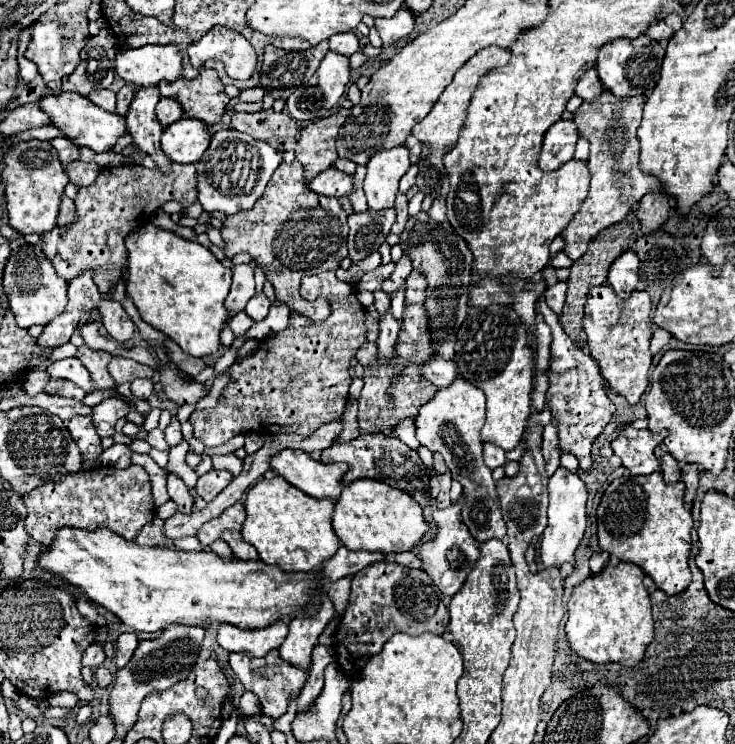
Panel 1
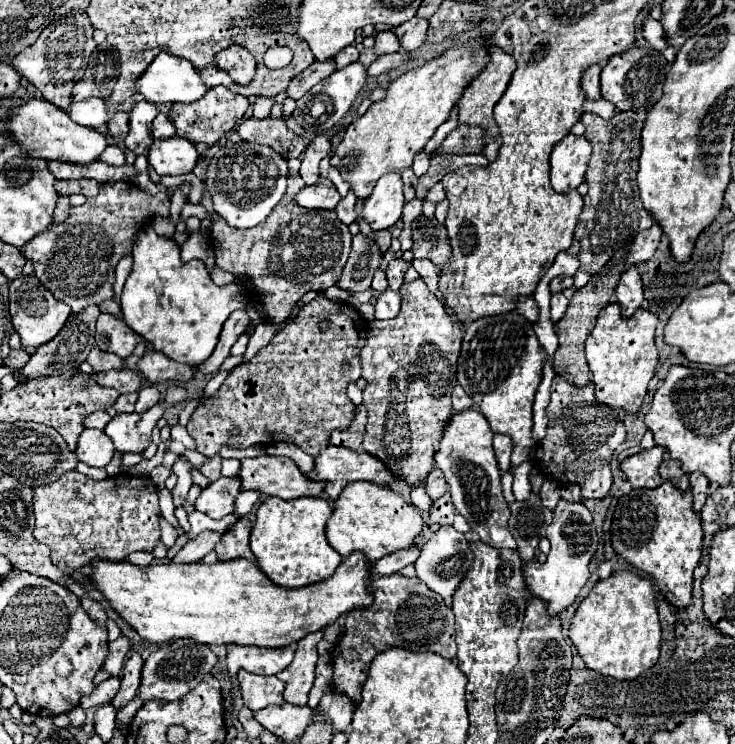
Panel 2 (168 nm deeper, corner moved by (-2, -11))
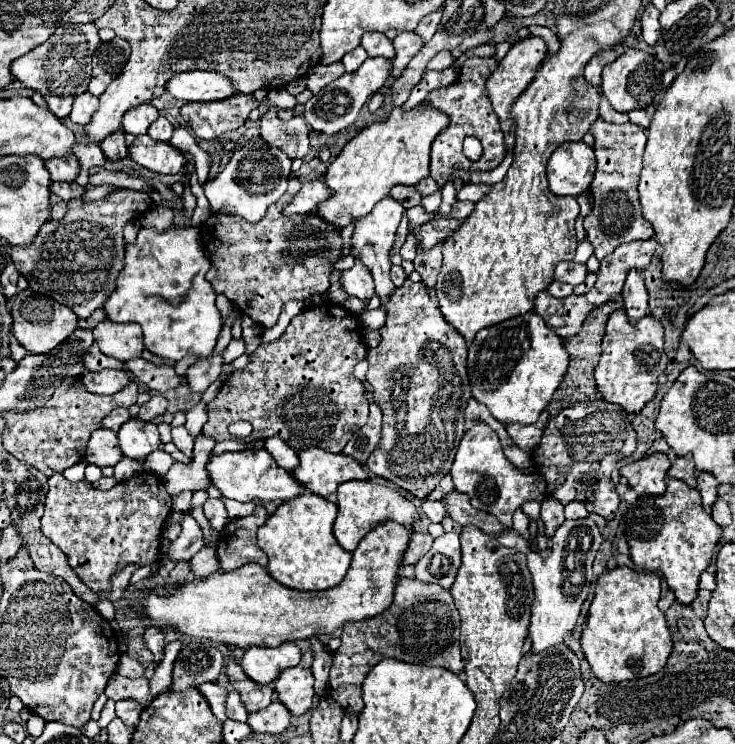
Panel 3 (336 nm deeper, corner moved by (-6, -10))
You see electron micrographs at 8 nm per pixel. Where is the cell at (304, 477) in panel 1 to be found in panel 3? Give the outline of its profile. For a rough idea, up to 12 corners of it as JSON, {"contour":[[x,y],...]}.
{"contour":[[266,450],[212,454],[222,496],[288,502],[306,492]]}

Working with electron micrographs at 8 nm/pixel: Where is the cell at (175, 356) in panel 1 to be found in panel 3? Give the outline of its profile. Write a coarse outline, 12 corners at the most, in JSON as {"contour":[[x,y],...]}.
{"contour":[[144,358],[126,362],[150,390],[160,394],[184,382],[172,364],[156,366]]}

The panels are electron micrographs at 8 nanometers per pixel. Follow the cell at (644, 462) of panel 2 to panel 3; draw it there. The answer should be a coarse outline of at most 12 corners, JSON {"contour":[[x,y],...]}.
{"contour":[[656,452],[622,466],[638,496],[664,494],[668,456]]}

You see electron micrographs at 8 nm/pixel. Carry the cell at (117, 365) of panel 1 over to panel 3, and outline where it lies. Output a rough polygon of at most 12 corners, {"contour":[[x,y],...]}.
{"contour":[[126,370],[86,372],[94,394],[116,394],[130,382]]}

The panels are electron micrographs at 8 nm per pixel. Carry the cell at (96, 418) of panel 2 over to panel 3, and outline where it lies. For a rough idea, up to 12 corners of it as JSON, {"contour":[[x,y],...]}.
{"contour":[[126,408],[112,410],[102,426],[118,430],[126,420],[130,420],[130,412]]}

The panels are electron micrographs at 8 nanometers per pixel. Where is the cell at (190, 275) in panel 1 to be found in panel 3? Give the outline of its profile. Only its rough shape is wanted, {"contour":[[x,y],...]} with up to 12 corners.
{"contour":[[140,228],[104,310],[168,362],[222,330],[198,228]]}

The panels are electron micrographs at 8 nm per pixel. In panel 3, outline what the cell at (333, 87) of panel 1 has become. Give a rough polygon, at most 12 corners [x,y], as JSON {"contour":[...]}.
{"contour":[[366,58],[304,104],[316,132],[354,124],[384,86],[390,60]]}

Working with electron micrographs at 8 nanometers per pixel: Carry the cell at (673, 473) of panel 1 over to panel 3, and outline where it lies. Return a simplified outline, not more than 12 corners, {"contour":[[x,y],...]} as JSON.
{"contour":[[678,458],[668,476],[696,488],[694,462]]}

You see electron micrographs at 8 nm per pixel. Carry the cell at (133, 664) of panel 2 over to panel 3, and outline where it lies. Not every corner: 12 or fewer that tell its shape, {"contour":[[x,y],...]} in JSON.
{"contour":[[132,698],[116,702],[116,716],[138,726],[142,706]]}

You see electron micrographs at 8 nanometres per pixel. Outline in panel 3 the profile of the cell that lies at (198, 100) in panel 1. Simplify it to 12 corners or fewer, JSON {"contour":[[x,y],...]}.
{"contour":[[236,92],[224,102],[188,102],[180,116],[198,138],[240,128],[258,102]]}

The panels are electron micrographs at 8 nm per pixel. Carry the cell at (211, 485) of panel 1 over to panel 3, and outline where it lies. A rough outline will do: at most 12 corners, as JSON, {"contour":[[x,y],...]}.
{"contour":[[208,498],[204,514],[218,532],[228,524],[222,498]]}

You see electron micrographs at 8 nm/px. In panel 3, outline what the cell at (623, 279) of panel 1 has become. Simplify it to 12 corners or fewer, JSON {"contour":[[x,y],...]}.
{"contour":[[640,270],[628,274],[622,298],[632,324],[648,314],[648,290]]}

